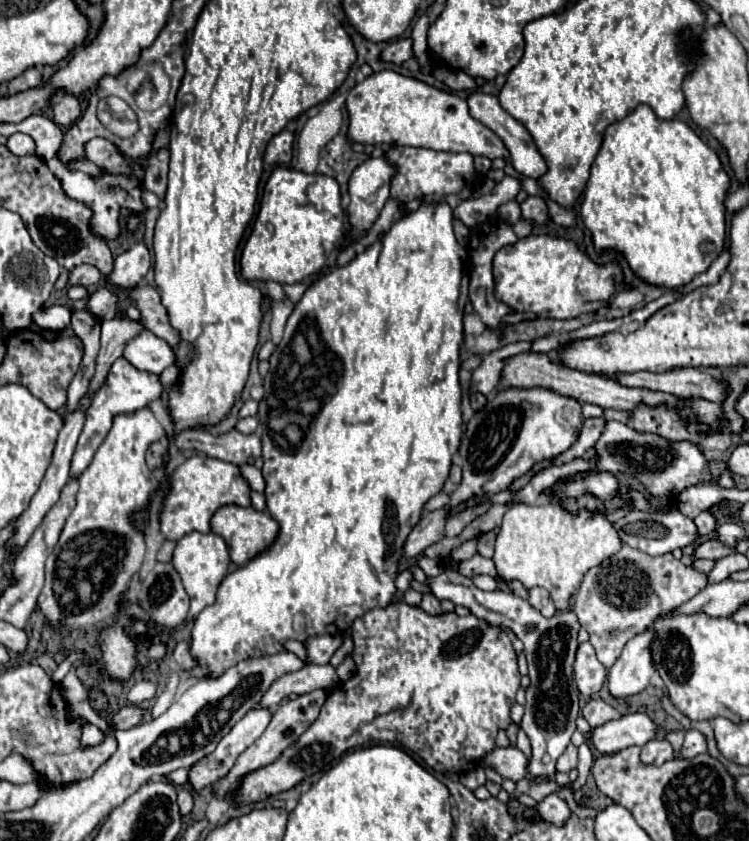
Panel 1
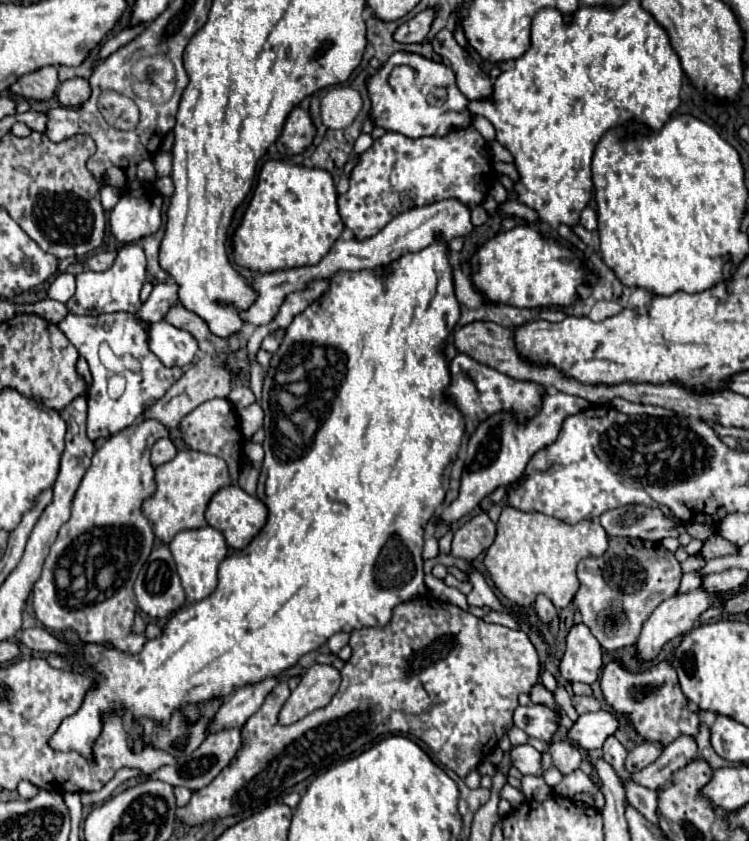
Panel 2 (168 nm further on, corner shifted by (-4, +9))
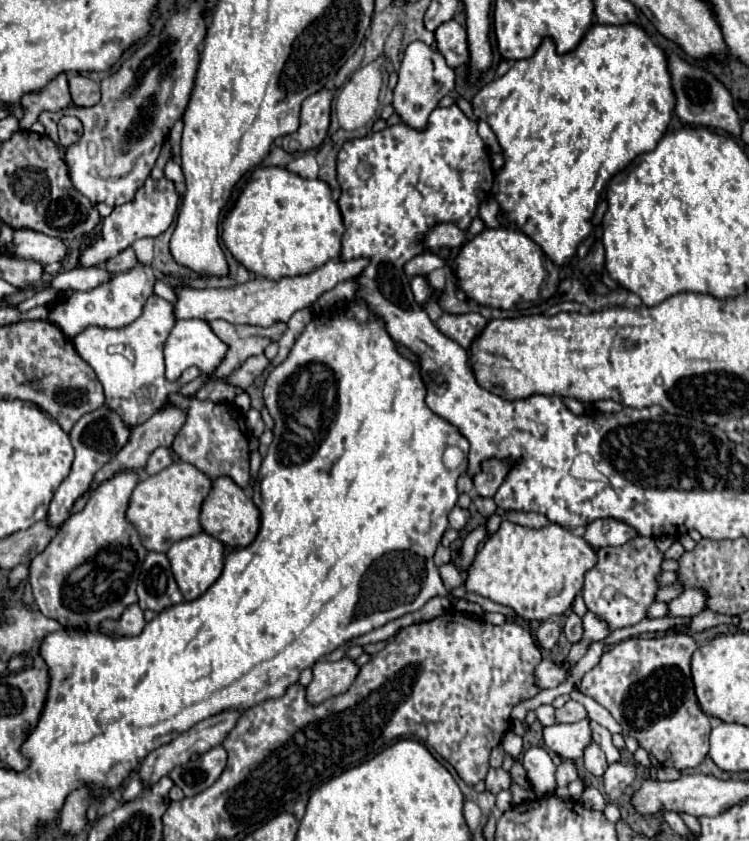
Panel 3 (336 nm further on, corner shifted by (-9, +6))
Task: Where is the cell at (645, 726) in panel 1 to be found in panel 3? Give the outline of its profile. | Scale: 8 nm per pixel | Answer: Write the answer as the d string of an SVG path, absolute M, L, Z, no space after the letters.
M577 721L567 725L551 725L543 727L543 743L547 749L555 751L561 759L579 759L583 749L591 743L591 729L589 721Z

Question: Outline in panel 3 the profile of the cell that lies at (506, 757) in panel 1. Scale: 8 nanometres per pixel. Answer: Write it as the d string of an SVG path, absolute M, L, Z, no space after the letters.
M531 747L525 751L521 763L537 797L549 797L555 793L555 765L543 747Z

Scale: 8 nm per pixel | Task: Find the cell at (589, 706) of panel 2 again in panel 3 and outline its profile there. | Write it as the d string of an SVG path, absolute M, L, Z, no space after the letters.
M567 701L561 709L555 709L555 723L575 723L587 717L587 711L577 701Z

